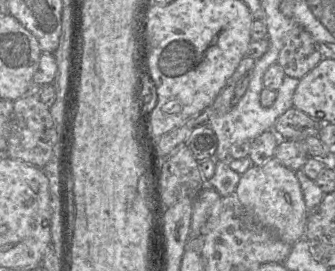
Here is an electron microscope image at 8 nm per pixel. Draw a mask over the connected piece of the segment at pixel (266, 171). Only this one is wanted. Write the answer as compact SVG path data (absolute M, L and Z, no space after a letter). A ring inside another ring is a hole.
M273 157L263 165L252 164L241 175L235 194L248 212L281 241L294 244L305 238L310 213L304 201L300 182L296 173L281 164L276 158Z

